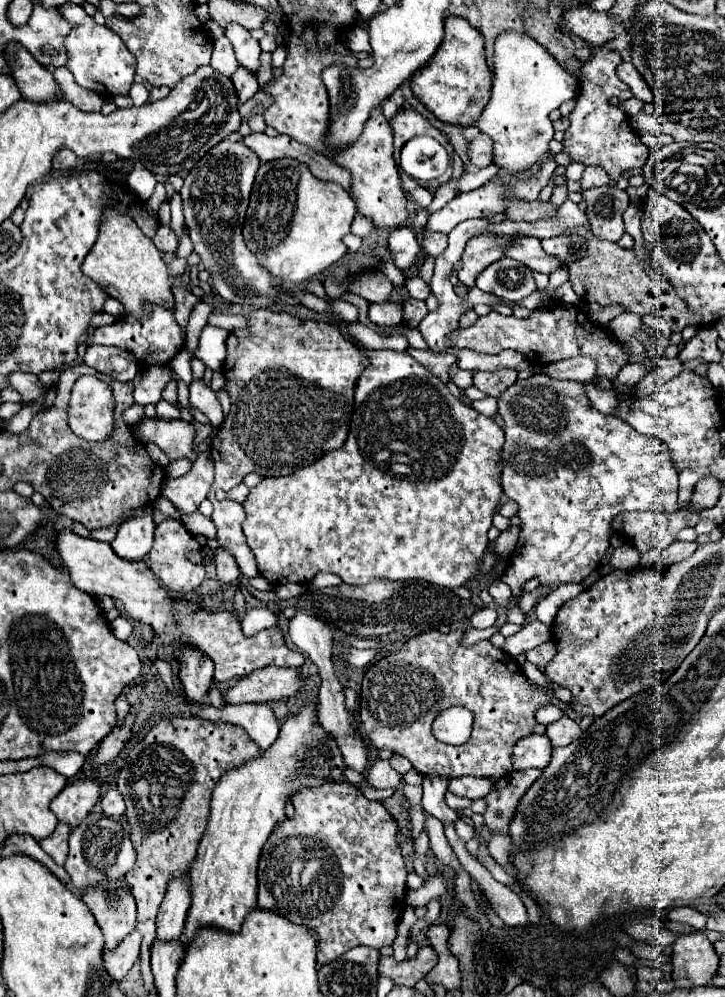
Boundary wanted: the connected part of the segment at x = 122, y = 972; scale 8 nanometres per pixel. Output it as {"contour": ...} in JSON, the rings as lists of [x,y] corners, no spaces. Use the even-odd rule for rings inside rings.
{"contour":[[[133,931],[117,949],[103,951],[103,967],[109,973],[109,977],[113,977],[113,981],[121,981],[129,973],[133,963],[139,959],[139,945],[141,935]]]}

